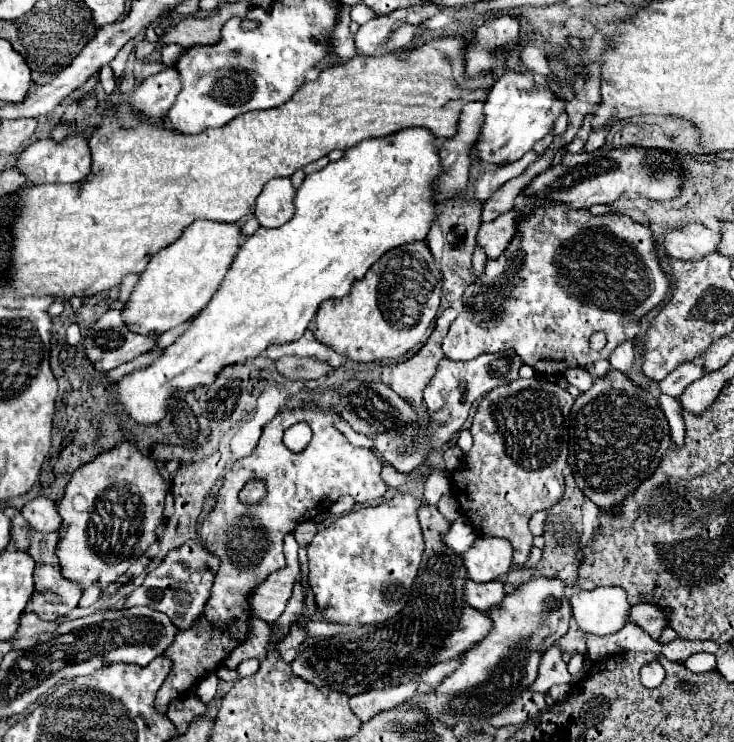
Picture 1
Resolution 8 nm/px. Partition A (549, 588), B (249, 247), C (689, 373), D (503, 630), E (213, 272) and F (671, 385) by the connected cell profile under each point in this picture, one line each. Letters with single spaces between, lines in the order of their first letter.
A D
B
C F
E

